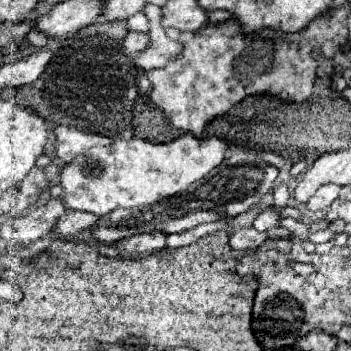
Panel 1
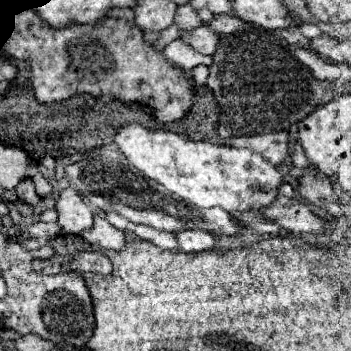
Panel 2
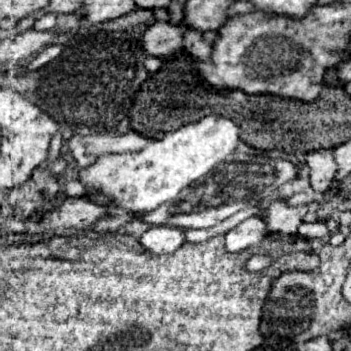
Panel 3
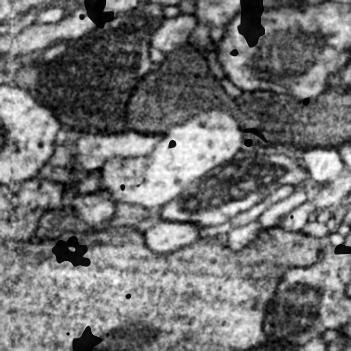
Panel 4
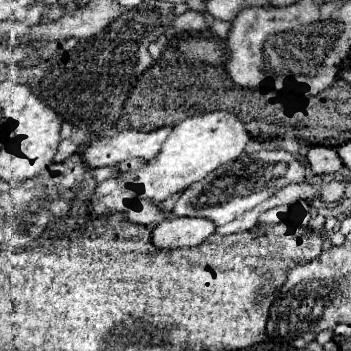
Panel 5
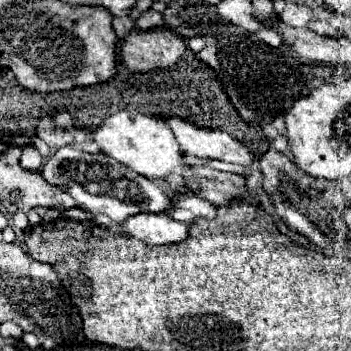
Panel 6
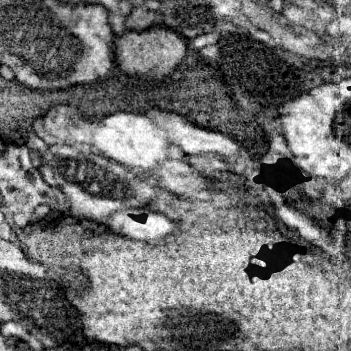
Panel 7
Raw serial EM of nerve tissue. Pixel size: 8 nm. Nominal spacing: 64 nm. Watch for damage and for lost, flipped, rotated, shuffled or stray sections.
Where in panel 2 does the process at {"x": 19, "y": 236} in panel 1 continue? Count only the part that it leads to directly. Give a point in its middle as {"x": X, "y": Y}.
{"x": 294, "y": 217}

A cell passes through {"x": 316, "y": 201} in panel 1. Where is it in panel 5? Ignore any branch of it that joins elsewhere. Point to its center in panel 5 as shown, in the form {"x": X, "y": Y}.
{"x": 323, "y": 161}

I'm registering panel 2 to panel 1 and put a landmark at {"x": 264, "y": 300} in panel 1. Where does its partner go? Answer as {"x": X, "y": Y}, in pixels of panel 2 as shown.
{"x": 86, "y": 300}

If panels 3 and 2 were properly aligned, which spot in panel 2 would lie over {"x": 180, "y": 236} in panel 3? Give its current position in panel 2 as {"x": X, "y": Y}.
{"x": 170, "y": 236}

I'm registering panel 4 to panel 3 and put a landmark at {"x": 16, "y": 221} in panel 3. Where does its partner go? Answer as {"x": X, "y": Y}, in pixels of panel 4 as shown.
{"x": 16, "y": 221}

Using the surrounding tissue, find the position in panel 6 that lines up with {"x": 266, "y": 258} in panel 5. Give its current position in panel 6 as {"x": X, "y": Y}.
{"x": 84, "y": 258}

